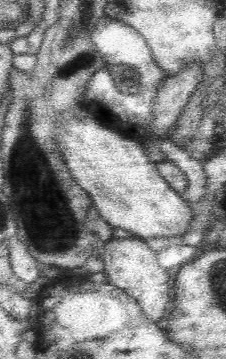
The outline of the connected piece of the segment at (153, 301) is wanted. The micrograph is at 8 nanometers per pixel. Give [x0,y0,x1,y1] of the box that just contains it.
[101,237,180,323]

